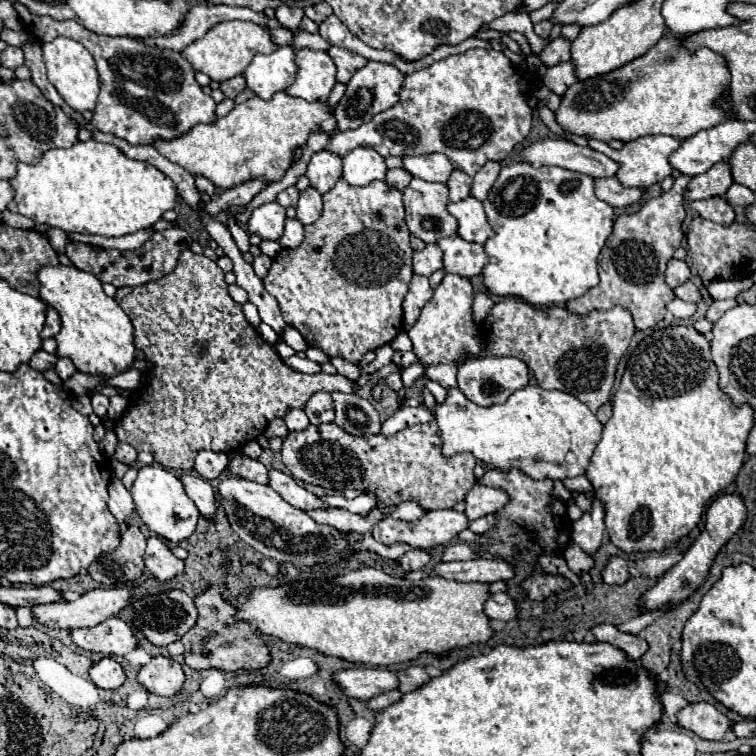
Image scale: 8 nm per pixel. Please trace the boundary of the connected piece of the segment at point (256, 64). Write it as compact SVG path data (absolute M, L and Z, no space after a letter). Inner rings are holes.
M280 46L272 54L256 54L244 70L246 88L262 100L270 100L276 92L286 90L294 82L294 76L296 64L290 46Z

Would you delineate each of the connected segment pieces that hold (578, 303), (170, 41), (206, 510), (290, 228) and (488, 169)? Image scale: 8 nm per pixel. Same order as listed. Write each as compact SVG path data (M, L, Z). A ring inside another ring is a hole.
M678 176L668 192L650 198L638 212L614 216L614 230L608 236L598 260L600 284L590 288L584 296L568 302L566 308L570 312L584 316L592 310L610 310L612 306L622 306L632 314L638 330L652 328L664 318L666 304L676 298L664 280L664 272L674 250L684 240L684 190L688 182L690 176Z
M196 4L188 10L184 22L166 36L156 36L156 38L138 38L142 44L146 46L158 46L158 48L170 48L170 50L184 50L188 44L192 44L194 40L202 38L212 26L220 24L220 22L228 22L228 20L250 20L254 24L260 26L270 26L270 28L278 28L278 20L276 18L266 18L260 12L248 10L248 8L236 8L236 6L202 6Z
M182 474L180 480L186 488L186 494L196 504L198 512L204 518L212 520L216 516L216 498L214 498L214 490L212 490L210 482L200 476L192 476L192 474Z
M288 218L284 226L284 236L280 238L280 244L284 248L296 248L304 240L304 226L296 218Z
M486 162L478 174L474 176L474 182L472 182L472 188L470 188L470 196L474 196L476 200L484 200L488 190L492 188L496 176L500 172L500 164L498 162Z

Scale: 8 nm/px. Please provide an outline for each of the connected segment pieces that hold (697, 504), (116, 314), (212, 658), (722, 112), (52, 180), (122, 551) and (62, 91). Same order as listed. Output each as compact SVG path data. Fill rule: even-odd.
M686 326L658 330L638 344L612 406L612 418L604 424L602 440L586 472L594 496L604 506L610 542L628 554L672 548L696 528L710 500L736 478L746 458L746 438L754 426L754 410L750 406L736 408L718 388L718 370L710 356L708 338Z
M42 266L38 272L40 298L60 312L62 330L56 336L58 356L72 358L76 370L112 378L132 368L136 360L134 328L118 302L104 294L102 282L88 272L68 266Z
M222 584L208 588L204 594L196 596L198 620L180 640L184 644L184 662L194 670L218 668L218 670L254 670L264 668L270 662L270 650L262 642L262 636L248 622L238 622L234 618L236 608L226 604L222 598Z
M664 36L660 42L650 48L644 56L628 62L626 66L612 70L602 76L588 78L584 82L572 84L560 98L560 108L556 110L556 122L576 136L596 138L602 142L610 140L622 140L632 142L636 138L648 136L648 134L666 134L674 136L678 140L684 140L688 136L694 136L700 130L712 128L726 120L730 116L730 104L724 102L722 106L716 106L716 98L728 90L730 74L724 58L710 48L700 48L696 54L690 54L682 44L680 36Z
M96 140L76 142L72 148L54 148L48 150L38 164L18 164L16 176L10 180L14 188L14 200L8 204L10 212L18 212L26 218L32 218L36 224L58 226L64 232L80 234L98 234L98 236L124 236L152 226L162 218L166 210L172 210L176 204L176 186L162 174L158 168L146 162L130 160L112 144L102 144Z
M128 526L122 534L120 546L110 554L98 556L88 572L96 582L106 586L134 582L144 570L144 548L146 536L138 526Z
M62 36L48 44L42 44L42 50L44 50L44 64L48 68L48 82L58 90L58 94L66 100L66 104L76 112L94 110L98 96L98 72L90 52L80 42Z

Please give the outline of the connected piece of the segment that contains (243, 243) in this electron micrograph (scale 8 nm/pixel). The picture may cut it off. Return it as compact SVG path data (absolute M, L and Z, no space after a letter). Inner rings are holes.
M231 215L228 217L226 225L242 253L248 252L250 248L249 234L240 227L235 218Z

